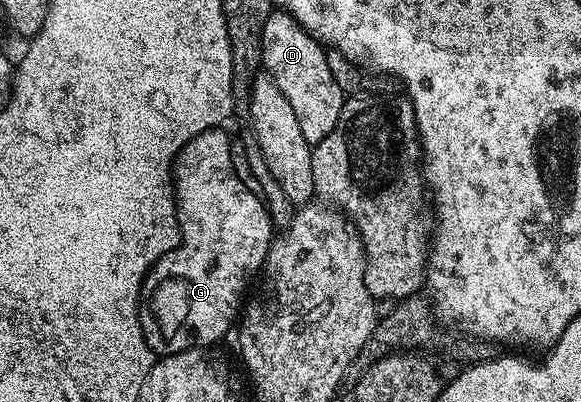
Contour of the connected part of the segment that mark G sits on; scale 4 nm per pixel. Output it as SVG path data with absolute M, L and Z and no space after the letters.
M215 128L197 134L190 141L188 152L181 155L180 165L176 170L176 198L178 223L182 225L182 241L177 250L168 252L150 267L142 282L138 317L142 320L146 343L158 356L173 356L193 346L207 348L213 342L220 341L229 332L230 325L232 330L244 302L242 293L246 290L246 281L261 271L276 234L276 226L266 203L240 173L236 165L236 154L232 149L232 138L224 131L225 129Z

